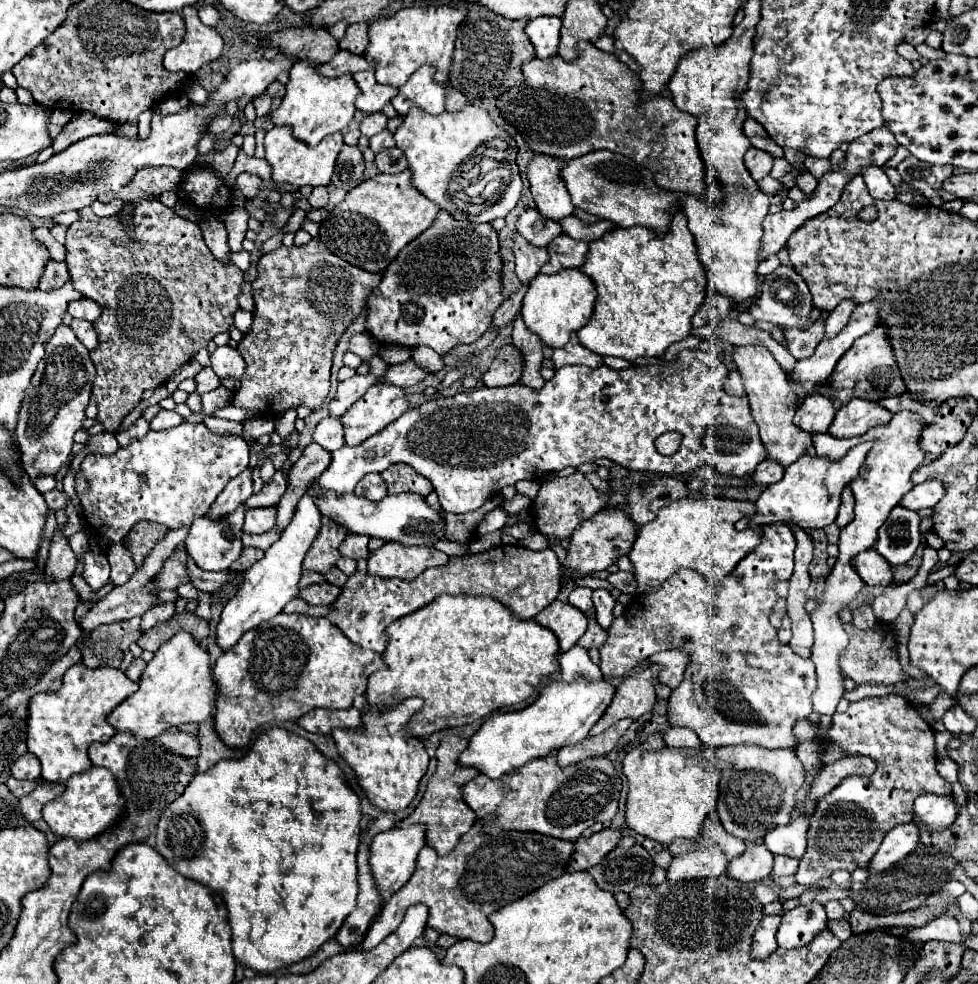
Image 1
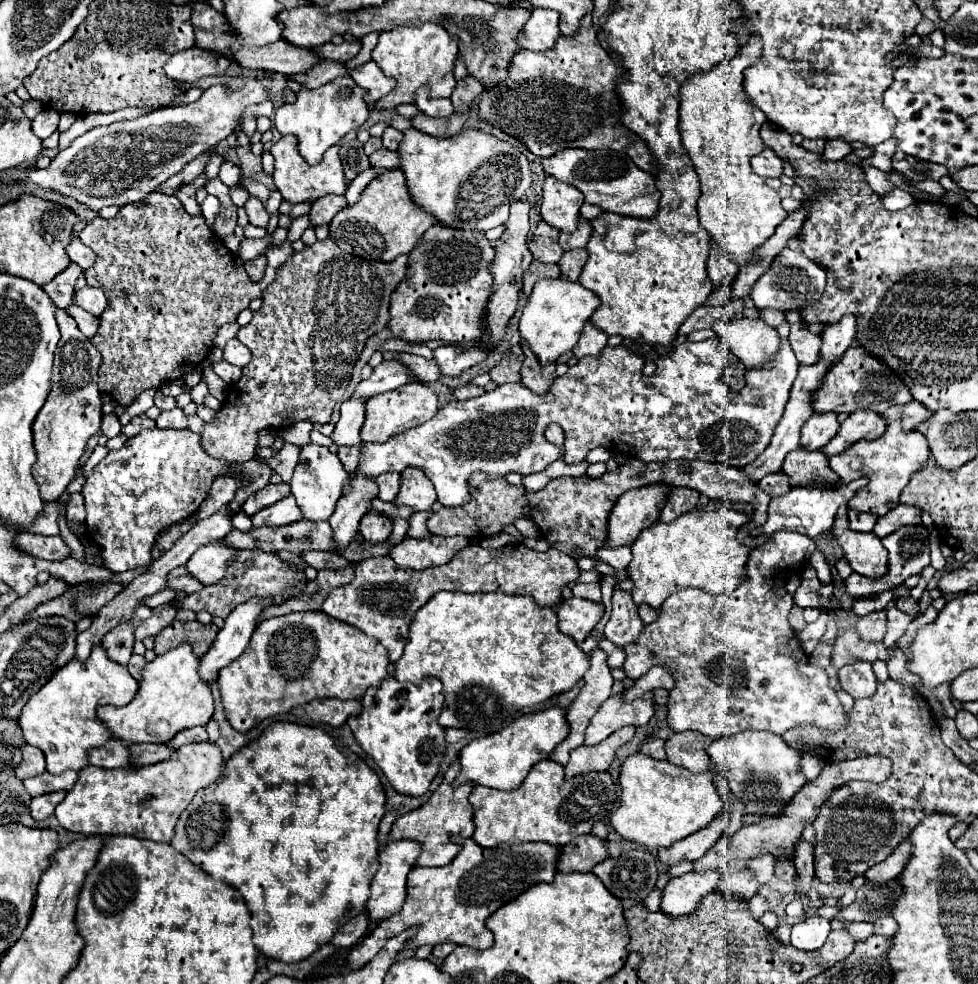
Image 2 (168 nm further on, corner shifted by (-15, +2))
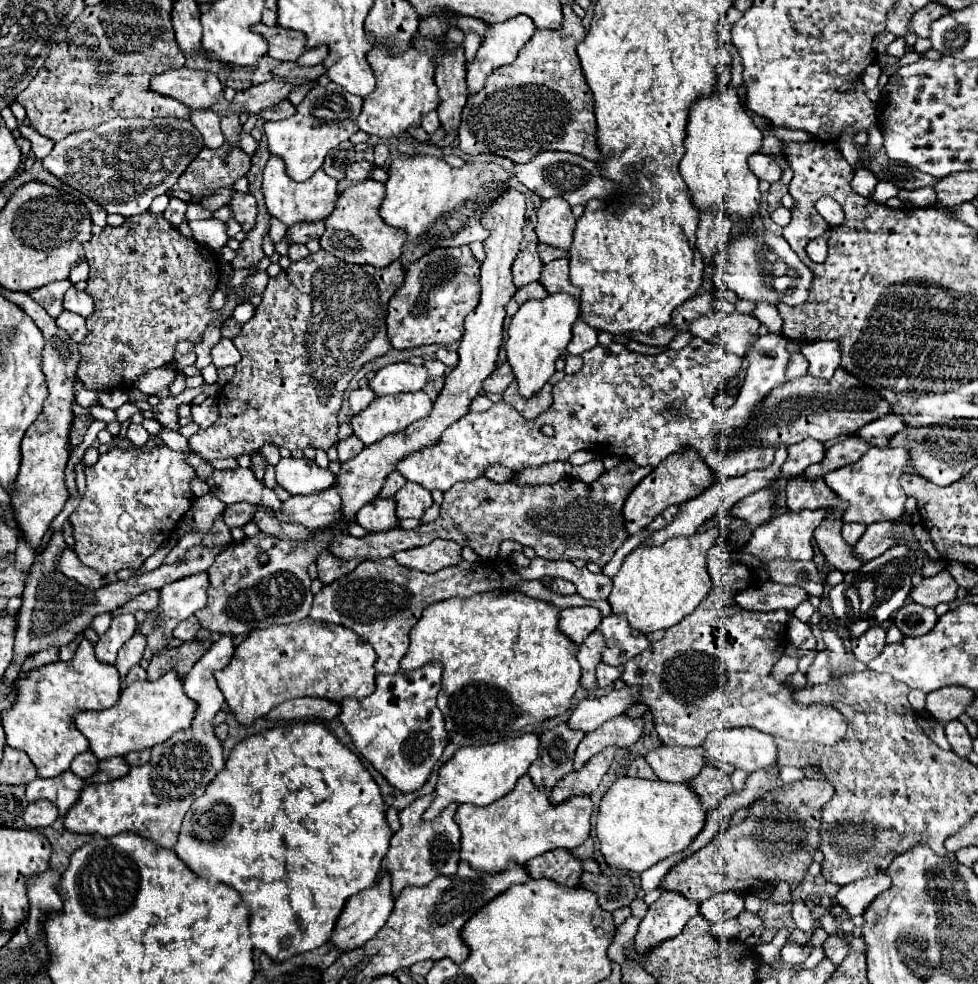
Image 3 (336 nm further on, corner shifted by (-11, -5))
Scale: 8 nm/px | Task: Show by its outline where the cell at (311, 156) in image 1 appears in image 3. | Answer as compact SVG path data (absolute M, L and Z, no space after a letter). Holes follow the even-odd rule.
M271 155L267 161L267 167L263 171L263 195L265 195L265 203L267 209L273 217L281 219L287 227L299 223L299 221L319 221L319 219L327 219L331 215L331 211L335 209L335 201L339 197L337 193L337 181L331 179L323 169L315 171L315 175L303 183L293 181L285 167L283 167L283 159Z

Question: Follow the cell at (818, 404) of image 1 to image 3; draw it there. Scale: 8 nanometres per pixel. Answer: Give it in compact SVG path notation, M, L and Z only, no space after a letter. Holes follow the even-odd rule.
M805 439L803 443L791 445L787 461L783 463L783 477L801 475L809 465L823 461L825 447L823 443L815 443L815 439Z

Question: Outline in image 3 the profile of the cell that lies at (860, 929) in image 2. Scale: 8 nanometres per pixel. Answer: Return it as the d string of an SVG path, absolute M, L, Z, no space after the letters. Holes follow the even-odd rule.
M839 931L839 933L829 935L829 937L827 937L827 943L825 943L823 947L827 947L827 949L825 949L827 957L829 957L835 965L839 965L839 963L847 957L847 953L849 953L849 949L851 949L851 943L853 943L853 933Z

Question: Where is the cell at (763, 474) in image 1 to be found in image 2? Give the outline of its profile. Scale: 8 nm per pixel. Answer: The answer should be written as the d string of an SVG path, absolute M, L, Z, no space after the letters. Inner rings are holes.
M777 472L775 476L765 476L761 482L759 482L761 490L767 492L771 498L779 498L783 494L787 494L787 490L791 490L789 486L789 478L785 472Z

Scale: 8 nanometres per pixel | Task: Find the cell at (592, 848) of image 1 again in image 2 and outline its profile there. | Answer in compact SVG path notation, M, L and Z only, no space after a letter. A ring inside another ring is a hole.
M593 834L575 836L565 844L557 858L557 872L591 872L591 868L607 858L605 842Z

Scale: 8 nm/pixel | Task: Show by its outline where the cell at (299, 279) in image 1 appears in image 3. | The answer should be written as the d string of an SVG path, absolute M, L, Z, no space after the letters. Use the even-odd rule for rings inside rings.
M323 249L317 251L317 253L311 253L309 257L305 257L301 261L291 263L277 277L271 277L265 293L261 295L259 307L255 307L253 319L247 321L241 327L239 335L233 339L233 343L239 349L239 353L241 353L243 359L241 359L239 367L235 365L235 369L237 369L235 377L223 387L223 391L221 391L221 395L217 399L219 401L219 417L217 417L217 421L211 427L199 429L199 433L195 433L189 439L191 451L197 453L205 461L213 461L213 459L227 459L227 457L237 459L237 457L241 457L245 453L255 453L265 443L273 443L273 445L279 445L279 447L287 447L291 451L293 449L305 449L305 447L315 447L315 449L327 451L331 445L335 445L337 443L337 411L339 411L339 407L343 403L343 393L347 391L353 375L365 363L369 363L375 357L385 355L391 349L391 343L387 339L387 327L385 327L387 303L389 303L391 295L403 285L403 279L405 279L405 271L403 271L403 265L399 261L393 261L391 265L387 265L383 269L377 269L377 267L371 267L371 265L349 265L349 263L345 263L341 259L335 259L335 255L331 255L331 253L323 251Z

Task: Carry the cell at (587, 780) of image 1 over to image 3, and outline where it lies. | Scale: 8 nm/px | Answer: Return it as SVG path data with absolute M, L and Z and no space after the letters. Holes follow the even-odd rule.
M523 775L515 789L497 803L487 807L459 805L455 821L461 829L461 861L467 861L473 869L495 873L503 871L511 859L525 863L553 849L579 847L591 829L591 815L595 811L591 795L575 795L555 805L549 801L549 793L549 789L535 787L529 775Z

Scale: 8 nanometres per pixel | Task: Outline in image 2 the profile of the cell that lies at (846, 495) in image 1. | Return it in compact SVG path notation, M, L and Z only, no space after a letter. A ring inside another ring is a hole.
M849 510L849 528L855 532L871 532L875 522L877 522L877 516L871 516L867 512L861 514L855 510Z

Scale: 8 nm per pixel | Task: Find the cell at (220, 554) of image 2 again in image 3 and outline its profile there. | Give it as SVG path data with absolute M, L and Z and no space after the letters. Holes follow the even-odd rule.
M195 573L189 577L183 577L175 583L169 583L161 589L161 603L159 607L147 615L147 619L139 625L139 631L143 635L147 635L147 647L149 649L163 649L167 645L167 641L173 637L173 629L177 627L179 621L189 619L195 611L199 611L205 603L207 603L207 587L209 587L209 575L203 573Z

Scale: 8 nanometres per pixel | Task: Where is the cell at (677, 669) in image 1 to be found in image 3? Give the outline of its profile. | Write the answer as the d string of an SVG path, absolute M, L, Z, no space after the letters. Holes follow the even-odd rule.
M627 685L623 689L613 689L609 695L603 697L581 699L569 717L569 725L573 729L591 733L601 723L617 715L623 715L631 705L637 703L637 699L639 699L639 687L627 687Z

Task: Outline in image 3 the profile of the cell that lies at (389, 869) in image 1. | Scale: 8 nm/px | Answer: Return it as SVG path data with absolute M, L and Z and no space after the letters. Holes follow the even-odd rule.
M385 873L385 875L381 877L381 881L375 883L371 889L361 891L359 895L351 897L351 899L345 903L345 909L343 909L343 913L339 915L337 925L335 925L335 929L333 929L331 943L337 945L337 947L343 949L343 951L351 951L351 949L361 947L365 941L369 941L371 937L375 937L377 931L387 923L393 907L395 907L395 901L393 901L393 895L391 895L391 875Z

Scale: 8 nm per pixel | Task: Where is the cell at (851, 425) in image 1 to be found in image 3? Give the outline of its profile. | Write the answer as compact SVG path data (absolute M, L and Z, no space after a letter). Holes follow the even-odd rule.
M847 435L827 449L825 459L821 463L815 463L815 465L807 467L805 477L815 479L815 477L821 477L821 475L825 475L833 469L855 463L869 449L871 449L871 443L863 443L863 439L859 439L859 435Z

